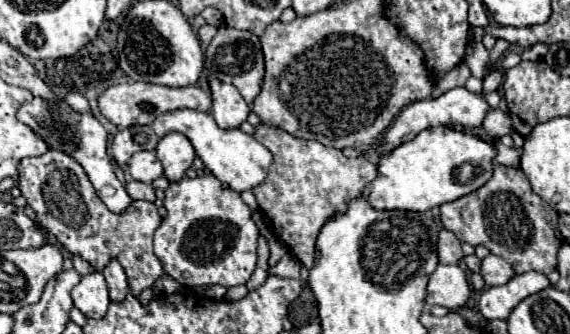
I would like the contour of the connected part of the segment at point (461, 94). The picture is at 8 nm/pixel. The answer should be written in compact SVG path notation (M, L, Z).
M493 69L485 79L483 79L483 93L481 95L471 95L467 89L463 87L457 87L457 89L451 89L447 91L445 95L433 99L423 99L423 101L415 101L411 105L407 105L397 117L395 121L389 125L389 129L383 133L383 139L379 141L379 147L377 147L377 153L379 155L389 155L393 149L397 149L401 143L405 141L411 141L419 131L423 129L429 129L429 127L437 127L437 125L461 125L461 127L477 127L481 125L485 113L489 111L489 105L485 101L485 93L489 91L495 91L503 81L503 71L501 69Z

